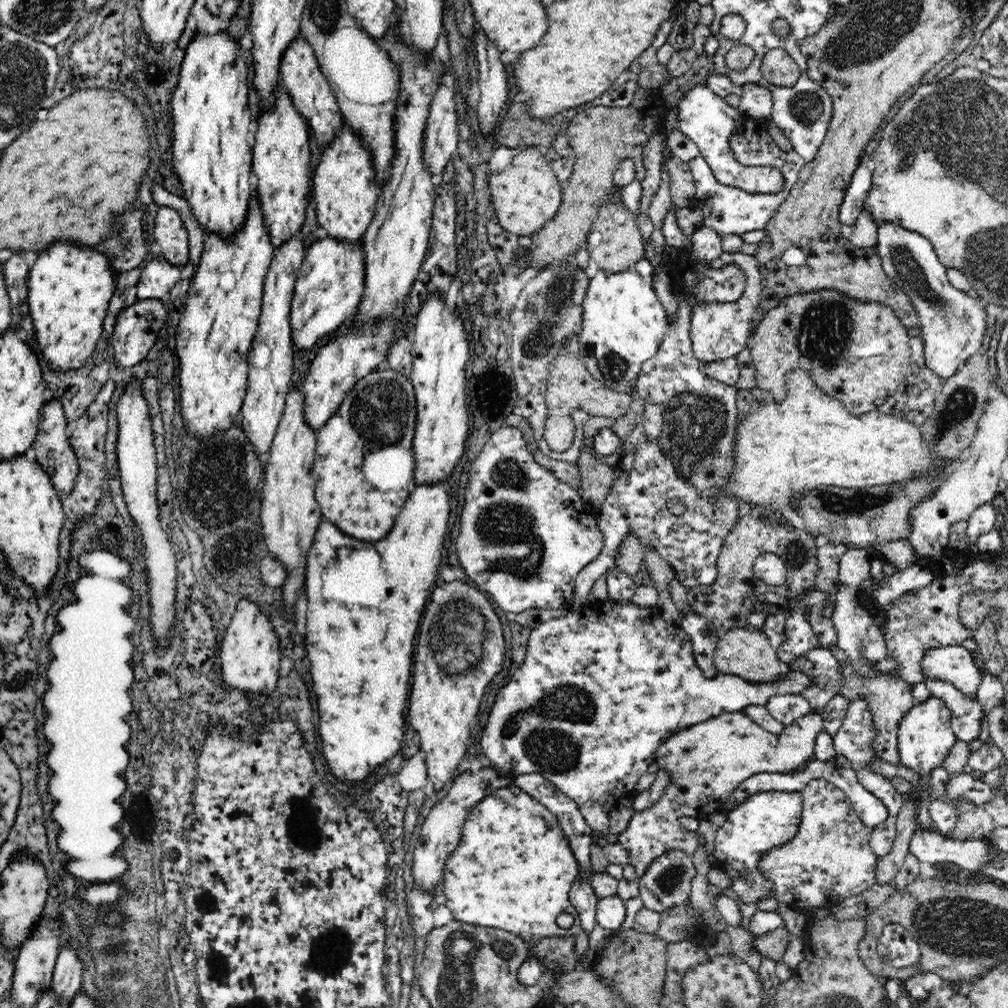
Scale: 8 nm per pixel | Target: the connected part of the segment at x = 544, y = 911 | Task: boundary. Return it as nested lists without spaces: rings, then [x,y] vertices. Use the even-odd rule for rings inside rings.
[[[512,784],[489,793],[470,810],[458,848],[446,861],[444,886],[440,890],[446,896],[445,905],[452,911],[454,919],[466,924],[478,924],[478,927],[512,932],[538,944],[542,938],[576,937],[582,929],[578,911],[569,900],[570,888],[578,878],[578,872],[578,861],[558,824],[557,816],[523,788]],[[560,914],[573,916],[574,923],[570,928],[561,928],[556,923]]]

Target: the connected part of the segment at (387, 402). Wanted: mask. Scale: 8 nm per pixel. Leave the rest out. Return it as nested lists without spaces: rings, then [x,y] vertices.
[[[387,365],[380,366],[374,369],[370,374],[364,376],[363,379],[357,380],[354,387],[348,391],[344,397],[340,408],[335,412],[335,415],[327,420],[327,423],[318,430],[317,441],[315,448],[315,459],[313,462],[312,472],[315,477],[315,500],[321,509],[321,514],[324,518],[328,518],[331,524],[334,524],[344,535],[375,544],[380,539],[383,539],[388,532],[393,530],[396,522],[396,516],[399,516],[404,504],[408,500],[408,496],[416,490],[418,486],[413,482],[415,476],[415,456],[411,453],[412,442],[414,438],[416,424],[416,397],[414,387],[412,386],[411,377],[404,376],[398,371],[394,371],[392,367]]]

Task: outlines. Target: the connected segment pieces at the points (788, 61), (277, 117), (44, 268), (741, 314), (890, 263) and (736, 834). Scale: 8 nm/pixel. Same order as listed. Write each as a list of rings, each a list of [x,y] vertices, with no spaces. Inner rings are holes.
[[[771,49],[761,62],[763,79],[780,87],[792,88],[799,80],[800,69],[796,61],[782,49]]]
[[[282,83],[277,96],[275,111],[267,112],[267,115],[257,118],[258,128],[252,162],[252,171],[258,178],[257,202],[273,250],[278,250],[288,239],[294,238],[294,234],[302,228],[306,208],[312,203],[313,182],[310,147],[308,147],[312,136],[310,136],[308,121],[296,111]]]
[[[56,244],[56,248],[48,248],[48,252],[44,252],[44,256],[38,256],[36,264],[30,268],[27,278],[27,301],[28,308],[33,320],[35,328],[35,336],[39,346],[39,352],[42,352],[42,356],[48,360],[48,366],[55,371],[71,371],[84,366],[85,360],[96,350],[99,338],[102,334],[102,324],[104,324],[104,318],[106,318],[106,312],[108,312],[110,298],[116,290],[116,274],[112,272],[112,267],[108,263],[108,257],[102,254],[96,254],[92,248],[72,248],[72,244]]]
[[[723,251],[718,260],[711,262],[712,268],[722,268],[722,266],[735,263],[743,269],[747,278],[747,285],[744,294],[733,303],[698,303],[691,310],[691,347],[693,355],[702,363],[711,363],[736,357],[746,346],[750,345],[751,332],[749,326],[756,314],[756,306],[762,294],[760,267],[757,266],[756,258],[753,255],[738,251],[735,253]]]
[[[882,222],[877,227],[877,253],[886,274],[910,297],[916,310],[916,324],[924,339],[924,367],[936,374],[940,382],[950,379],[968,359],[980,351],[986,334],[986,307],[980,307],[975,297],[952,286],[947,277],[947,268],[940,262],[933,244],[921,234],[913,233],[891,222]]]
[[[800,791],[759,792],[749,796],[735,809],[731,809],[727,814],[726,822],[716,830],[712,852],[713,866],[728,873],[730,887],[743,903],[758,904],[759,900],[770,897],[769,891],[773,888],[772,881],[757,868],[768,852],[788,844],[795,838],[802,822],[802,809],[803,800]]]

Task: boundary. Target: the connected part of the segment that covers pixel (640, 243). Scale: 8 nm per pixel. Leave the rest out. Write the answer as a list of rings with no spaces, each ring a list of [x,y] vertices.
[[[603,202],[597,209],[597,216],[589,228],[588,240],[584,244],[600,269],[607,272],[620,272],[622,269],[631,269],[632,264],[644,256],[644,237],[637,221],[636,213],[632,213],[624,204]]]

